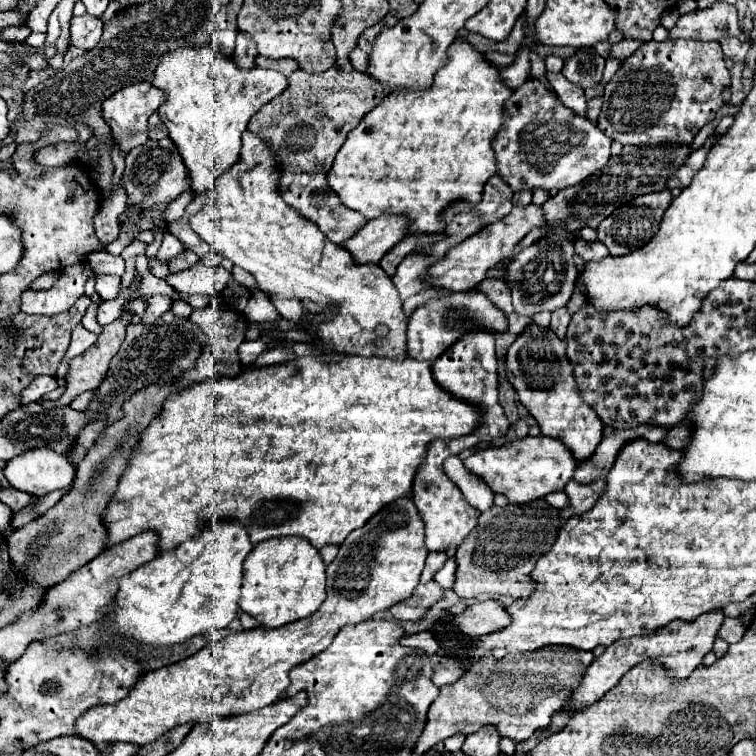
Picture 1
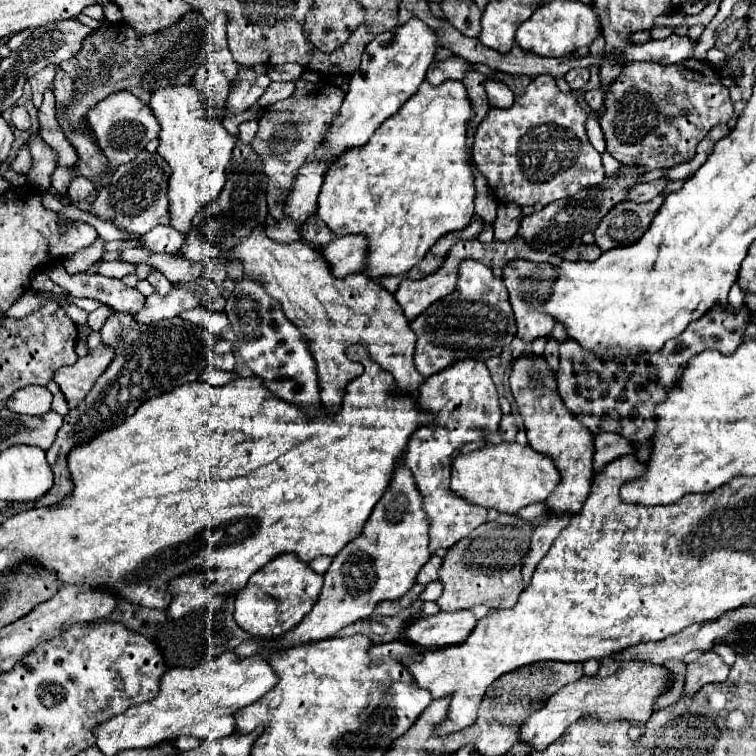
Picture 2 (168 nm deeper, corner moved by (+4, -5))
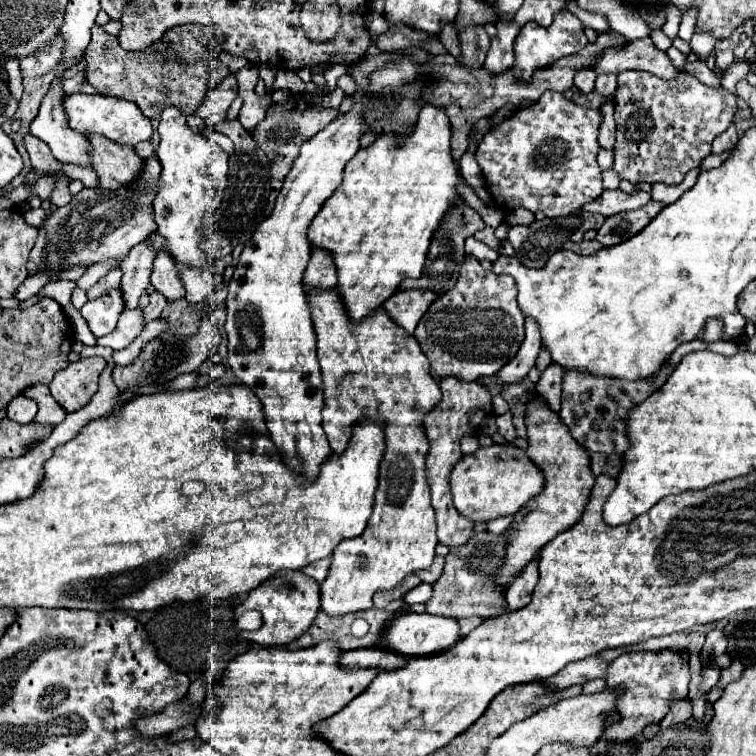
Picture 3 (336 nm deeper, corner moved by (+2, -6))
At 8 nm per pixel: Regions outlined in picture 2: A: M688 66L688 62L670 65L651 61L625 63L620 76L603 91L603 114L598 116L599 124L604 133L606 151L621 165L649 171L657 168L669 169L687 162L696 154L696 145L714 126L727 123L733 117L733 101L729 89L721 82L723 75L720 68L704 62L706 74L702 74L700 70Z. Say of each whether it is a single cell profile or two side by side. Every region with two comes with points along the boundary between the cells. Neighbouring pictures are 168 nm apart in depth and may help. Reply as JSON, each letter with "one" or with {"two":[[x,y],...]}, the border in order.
{"A":"one"}

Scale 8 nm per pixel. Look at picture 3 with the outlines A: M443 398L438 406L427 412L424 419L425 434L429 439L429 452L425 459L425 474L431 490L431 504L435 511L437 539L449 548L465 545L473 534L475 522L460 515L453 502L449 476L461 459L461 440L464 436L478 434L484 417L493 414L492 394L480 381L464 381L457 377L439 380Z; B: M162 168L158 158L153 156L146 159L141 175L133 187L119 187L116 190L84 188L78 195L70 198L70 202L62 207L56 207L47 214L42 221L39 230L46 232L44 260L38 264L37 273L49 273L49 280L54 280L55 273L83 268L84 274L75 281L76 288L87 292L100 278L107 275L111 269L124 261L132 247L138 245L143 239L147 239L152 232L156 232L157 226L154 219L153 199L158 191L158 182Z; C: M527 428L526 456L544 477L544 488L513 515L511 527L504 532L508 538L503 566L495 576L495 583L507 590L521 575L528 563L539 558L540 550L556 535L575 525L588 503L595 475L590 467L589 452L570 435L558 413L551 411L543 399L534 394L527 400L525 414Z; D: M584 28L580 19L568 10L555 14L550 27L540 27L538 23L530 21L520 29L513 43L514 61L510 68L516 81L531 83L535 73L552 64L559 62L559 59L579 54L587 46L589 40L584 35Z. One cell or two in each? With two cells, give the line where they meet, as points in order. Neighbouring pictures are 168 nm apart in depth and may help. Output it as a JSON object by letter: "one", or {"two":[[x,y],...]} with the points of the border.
{"A":"one","B":{"two":[[117,263],[114,260],[103,261],[84,270]]},"C":"one","D":"one"}

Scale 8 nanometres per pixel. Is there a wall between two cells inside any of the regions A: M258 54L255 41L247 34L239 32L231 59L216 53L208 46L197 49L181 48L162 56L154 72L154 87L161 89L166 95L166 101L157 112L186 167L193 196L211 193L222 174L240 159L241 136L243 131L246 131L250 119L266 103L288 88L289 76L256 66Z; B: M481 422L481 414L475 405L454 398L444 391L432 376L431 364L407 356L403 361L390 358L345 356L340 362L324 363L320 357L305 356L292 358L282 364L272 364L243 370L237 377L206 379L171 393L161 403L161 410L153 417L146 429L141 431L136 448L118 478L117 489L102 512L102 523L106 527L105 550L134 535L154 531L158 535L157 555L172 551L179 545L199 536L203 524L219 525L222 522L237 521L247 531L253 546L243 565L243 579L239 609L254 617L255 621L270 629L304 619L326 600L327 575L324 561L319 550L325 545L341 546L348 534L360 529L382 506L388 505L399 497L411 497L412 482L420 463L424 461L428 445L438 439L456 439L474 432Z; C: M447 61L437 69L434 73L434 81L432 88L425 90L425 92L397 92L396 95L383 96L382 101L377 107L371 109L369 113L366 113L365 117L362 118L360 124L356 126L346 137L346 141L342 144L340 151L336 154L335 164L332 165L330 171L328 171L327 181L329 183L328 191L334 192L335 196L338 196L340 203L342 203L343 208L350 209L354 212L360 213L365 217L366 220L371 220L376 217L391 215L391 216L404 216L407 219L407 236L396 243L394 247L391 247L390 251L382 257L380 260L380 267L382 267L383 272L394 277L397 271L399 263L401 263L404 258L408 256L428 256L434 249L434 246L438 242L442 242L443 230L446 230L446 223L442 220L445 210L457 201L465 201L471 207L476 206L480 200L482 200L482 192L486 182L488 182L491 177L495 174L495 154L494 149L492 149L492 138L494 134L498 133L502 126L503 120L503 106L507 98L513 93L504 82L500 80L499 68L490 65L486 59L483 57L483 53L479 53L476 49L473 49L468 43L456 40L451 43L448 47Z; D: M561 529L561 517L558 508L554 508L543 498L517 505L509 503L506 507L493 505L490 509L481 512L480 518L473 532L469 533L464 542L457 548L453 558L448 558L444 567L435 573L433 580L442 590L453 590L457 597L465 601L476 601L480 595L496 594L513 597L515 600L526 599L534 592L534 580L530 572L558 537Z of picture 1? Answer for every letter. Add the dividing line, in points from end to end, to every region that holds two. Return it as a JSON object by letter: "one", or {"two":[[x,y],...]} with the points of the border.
{"A":{"two":[[230,60],[241,69],[256,66]]},"B":{"two":[[253,546],[267,539],[285,535],[296,535],[307,540],[318,550]]},"C":{"two":[[442,232],[425,233],[408,235]]},"D":{"two":[[453,557],[455,560],[455,572],[451,586],[452,589]]}}

